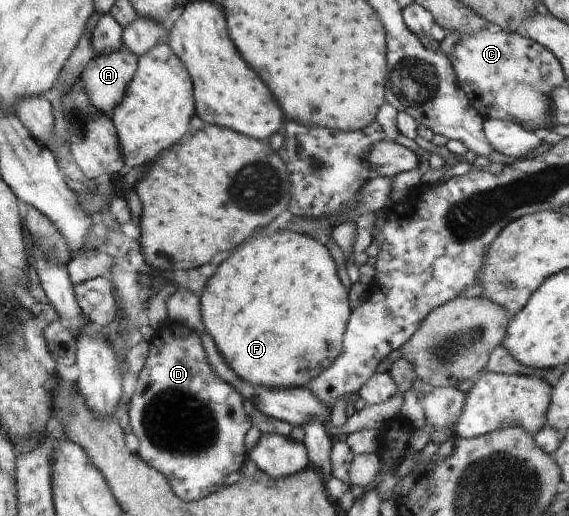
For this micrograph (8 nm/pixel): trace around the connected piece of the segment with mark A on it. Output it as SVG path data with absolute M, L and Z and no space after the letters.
M125 45L109 54L95 54L80 76L92 106L111 119L137 66L138 56Z

